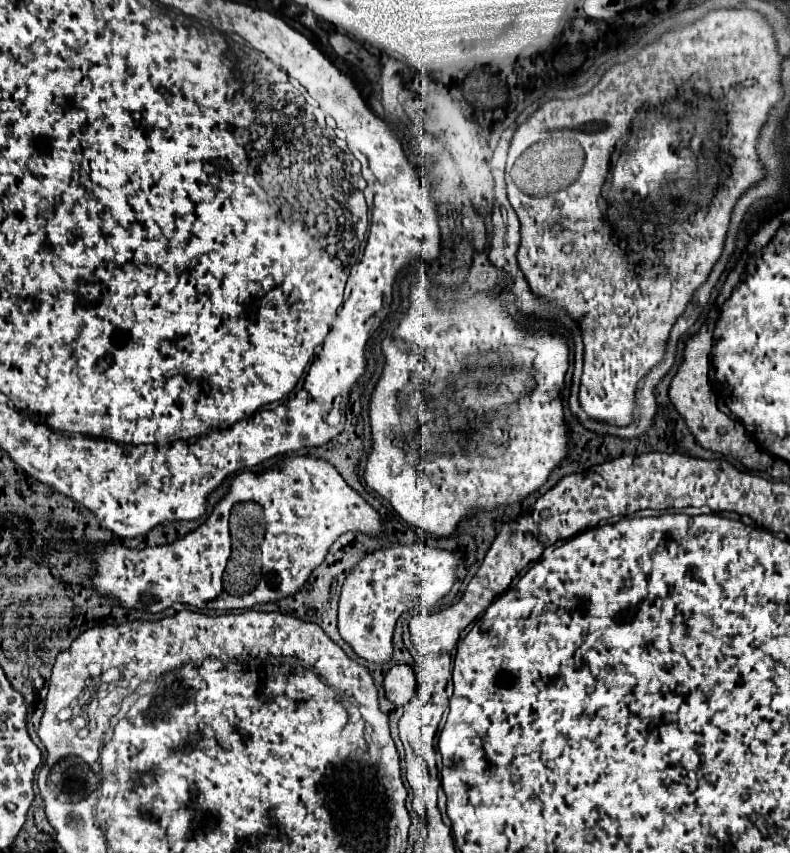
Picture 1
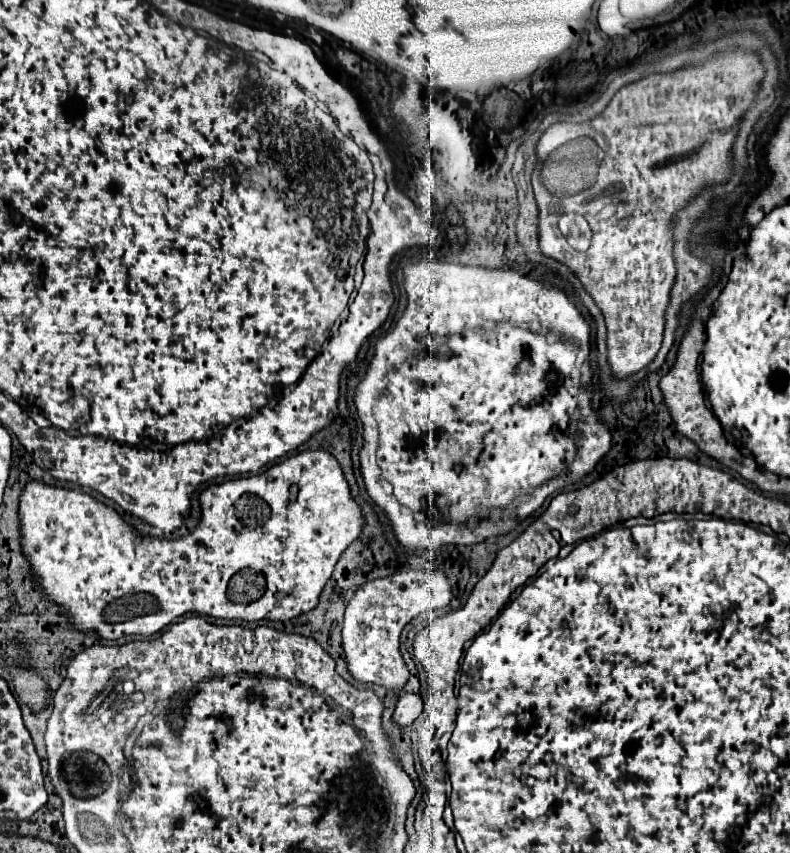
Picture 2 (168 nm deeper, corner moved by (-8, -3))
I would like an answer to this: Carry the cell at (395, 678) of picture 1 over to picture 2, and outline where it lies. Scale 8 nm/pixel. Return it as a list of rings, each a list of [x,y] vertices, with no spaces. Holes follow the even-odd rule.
[[[404,692],[398,698],[396,704],[396,712],[394,712],[394,722],[398,722],[400,726],[410,726],[422,712],[422,696],[414,694],[414,692]]]

